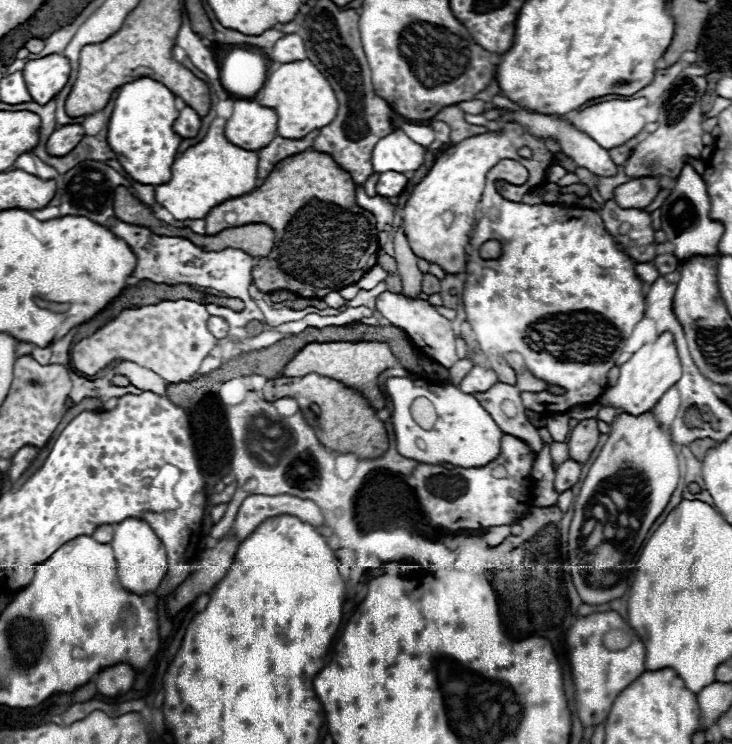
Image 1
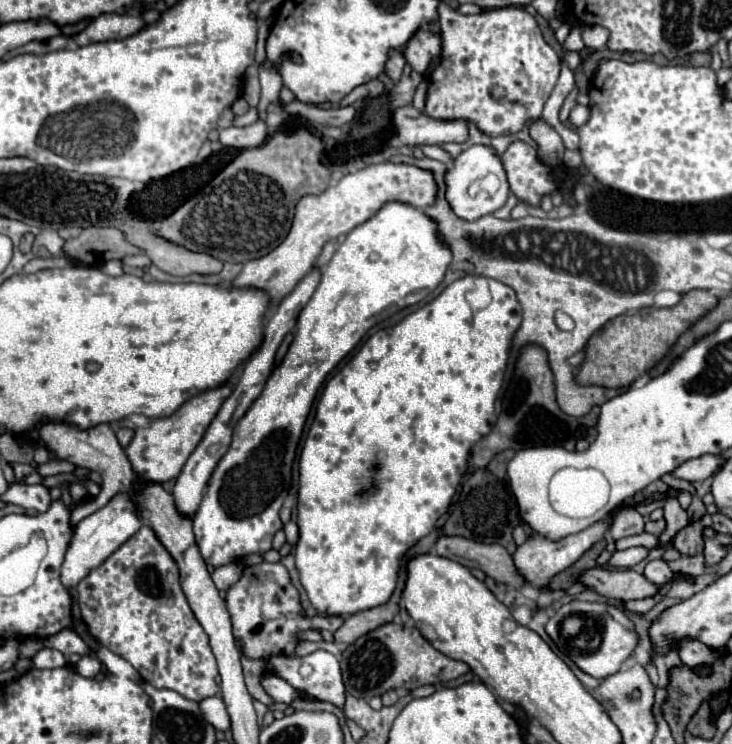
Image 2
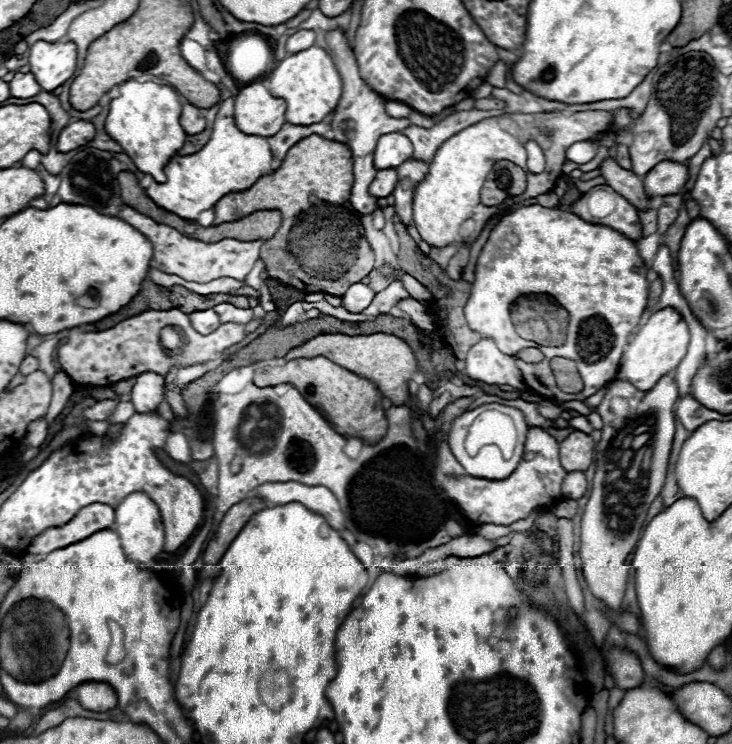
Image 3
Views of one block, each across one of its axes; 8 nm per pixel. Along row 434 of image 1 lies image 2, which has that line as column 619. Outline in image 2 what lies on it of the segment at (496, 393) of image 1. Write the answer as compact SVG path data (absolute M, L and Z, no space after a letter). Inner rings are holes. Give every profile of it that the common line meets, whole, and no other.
M622 508L614 516L614 524L610 530L610 536L614 540L620 540L624 536L634 536L644 532L644 518L636 508Z

